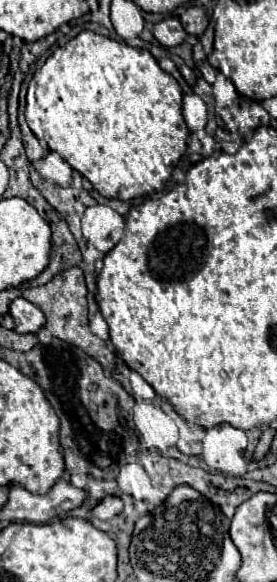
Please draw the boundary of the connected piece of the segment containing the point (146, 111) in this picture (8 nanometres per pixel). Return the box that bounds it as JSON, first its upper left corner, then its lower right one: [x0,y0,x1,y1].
[25,31,191,201]

